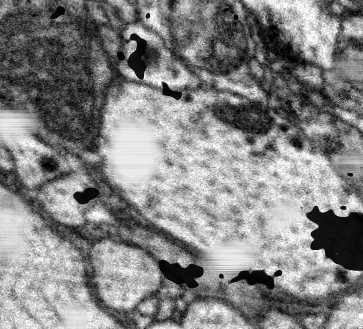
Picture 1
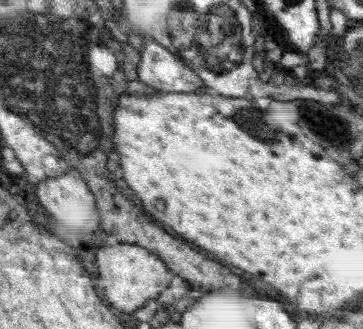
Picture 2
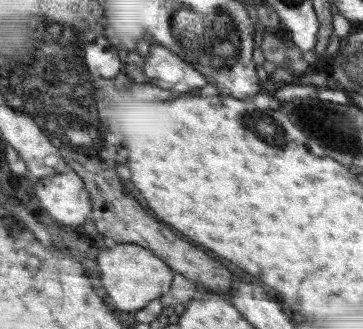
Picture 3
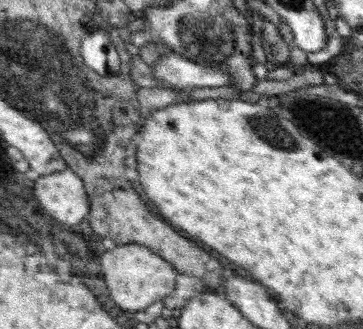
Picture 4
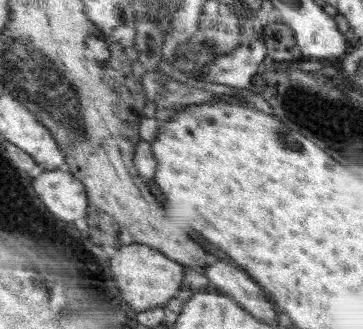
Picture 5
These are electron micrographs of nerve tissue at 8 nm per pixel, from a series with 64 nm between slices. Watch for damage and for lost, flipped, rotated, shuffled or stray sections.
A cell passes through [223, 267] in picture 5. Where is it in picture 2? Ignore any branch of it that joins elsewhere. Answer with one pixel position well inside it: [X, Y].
[267, 317]

